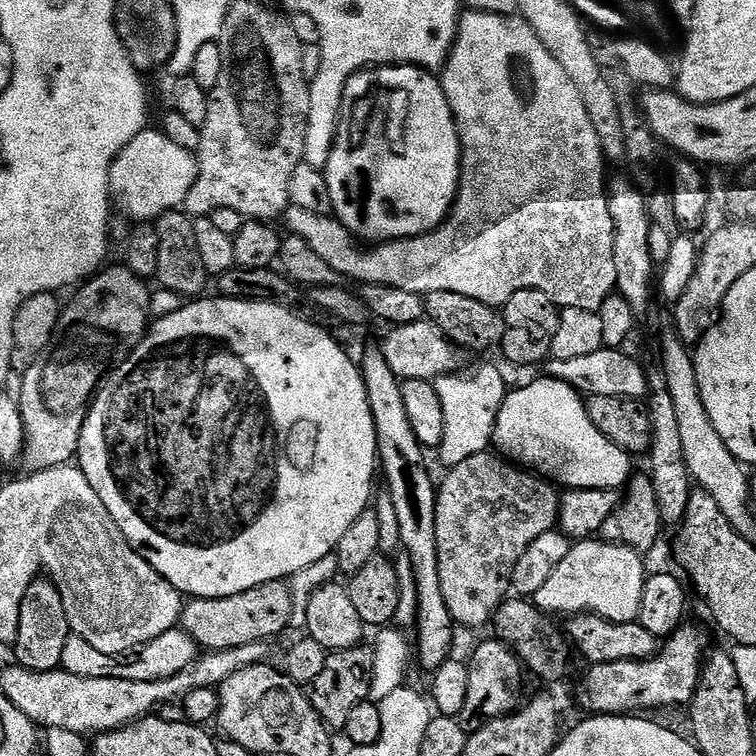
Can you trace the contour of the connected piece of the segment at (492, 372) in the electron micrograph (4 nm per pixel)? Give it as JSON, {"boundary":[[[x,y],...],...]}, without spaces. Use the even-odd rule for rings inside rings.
{"boundary":[[[492,364],[482,365],[473,376],[464,375],[437,376],[434,381],[445,418],[444,440],[438,447],[438,453],[448,470],[474,455],[487,453],[493,447],[494,426],[498,422],[502,402],[510,391],[510,384],[504,381],[503,374]]]}

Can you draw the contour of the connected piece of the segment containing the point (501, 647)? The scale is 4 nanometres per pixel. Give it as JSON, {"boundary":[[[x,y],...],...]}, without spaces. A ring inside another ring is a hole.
{"boundary":[[[484,640],[472,652],[472,660],[467,661],[470,686],[466,689],[466,706],[459,714],[460,725],[470,734],[479,732],[491,720],[511,716],[521,707],[524,696],[525,665],[519,656],[501,640]]]}

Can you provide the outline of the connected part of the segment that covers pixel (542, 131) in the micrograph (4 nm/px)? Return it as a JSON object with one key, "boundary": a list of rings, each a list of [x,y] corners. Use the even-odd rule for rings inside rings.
{"boundary":[[[471,10],[465,11],[460,18],[460,25],[456,31],[456,41],[452,43],[452,52],[448,55],[448,60],[444,63],[442,75],[439,77],[441,86],[444,87],[446,94],[446,102],[452,111],[452,117],[456,123],[458,130],[458,138],[460,139],[460,188],[456,192],[456,201],[452,203],[452,211],[448,214],[448,219],[444,221],[440,227],[435,228],[432,232],[425,232],[422,236],[409,236],[406,240],[389,240],[381,243],[379,246],[372,246],[367,252],[367,247],[361,246],[356,237],[351,232],[347,232],[342,227],[339,220],[332,216],[323,216],[322,214],[313,214],[310,210],[298,210],[297,208],[289,207],[288,211],[282,217],[282,224],[288,227],[287,231],[293,236],[302,238],[302,242],[306,242],[306,246],[310,246],[310,250],[314,250],[314,254],[318,254],[321,258],[330,265],[330,270],[336,272],[337,277],[344,278],[349,276],[352,280],[365,280],[371,286],[383,286],[386,288],[397,288],[398,290],[410,290],[411,292],[418,292],[427,294],[429,292],[437,292],[438,290],[450,290],[454,294],[466,294],[466,298],[478,298],[478,302],[486,302],[491,308],[499,309],[510,298],[514,298],[514,294],[518,290],[542,290],[542,294],[546,294],[556,307],[563,310],[566,308],[573,308],[574,310],[590,310],[591,312],[599,312],[600,307],[606,302],[608,296],[616,292],[616,271],[614,270],[614,218],[610,216],[610,206],[608,205],[609,189],[606,187],[606,180],[604,184],[604,164],[606,165],[606,157],[598,134],[594,134],[594,126],[590,122],[590,114],[586,114],[586,106],[582,102],[582,97],[578,94],[578,89],[574,87],[574,82],[570,82],[570,78],[562,71],[562,66],[558,66],[558,62],[554,62],[554,58],[550,54],[550,50],[546,50],[546,46],[542,46],[542,42],[538,42],[538,34],[534,34],[534,30],[522,18],[517,18],[515,15],[499,16],[498,14],[490,14],[489,12],[474,12]],[[516,63],[525,64],[528,67],[528,76],[532,79],[532,97],[528,101],[524,101],[524,96],[520,93],[520,88],[516,85],[516,80],[512,77],[512,67]]]}

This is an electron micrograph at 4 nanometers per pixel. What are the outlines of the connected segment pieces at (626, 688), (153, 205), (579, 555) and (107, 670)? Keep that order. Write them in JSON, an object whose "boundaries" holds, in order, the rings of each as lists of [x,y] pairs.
{"boundaries":[[[[681,626],[679,630],[672,636],[667,637],[663,641],[662,647],[659,653],[652,657],[650,660],[627,660],[626,662],[606,662],[605,664],[593,664],[587,670],[588,673],[584,676],[584,689],[580,692],[580,704],[585,708],[585,713],[595,714],[598,716],[627,716],[629,714],[648,714],[651,708],[676,708],[679,704],[684,706],[691,705],[696,688],[700,685],[700,674],[704,667],[704,661],[706,659],[706,651],[704,647],[707,646],[708,640],[704,637],[704,632],[700,628],[688,628],[689,626]]],[[[145,130],[134,138],[118,154],[118,158],[112,164],[110,174],[110,192],[116,200],[133,216],[136,222],[155,222],[159,216],[167,212],[175,212],[181,207],[186,198],[186,194],[194,186],[194,182],[200,173],[200,162],[197,153],[182,150],[182,146],[170,142],[170,138],[164,136],[163,131]]],[[[589,538],[571,545],[568,555],[559,563],[552,576],[542,585],[534,597],[534,603],[545,614],[568,612],[567,614],[588,613],[601,616],[615,624],[631,624],[639,621],[640,607],[644,605],[645,557],[621,544],[610,544],[603,538]]],[[[174,627],[166,634],[151,640],[149,644],[143,645],[131,658],[121,658],[108,650],[103,652],[102,649],[95,648],[100,646],[89,640],[83,640],[79,634],[68,637],[66,650],[62,650],[63,671],[90,678],[130,678],[138,682],[150,682],[168,680],[174,674],[186,670],[198,658],[198,645],[190,638],[188,632],[179,627]]]]}

